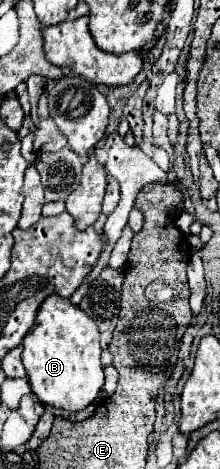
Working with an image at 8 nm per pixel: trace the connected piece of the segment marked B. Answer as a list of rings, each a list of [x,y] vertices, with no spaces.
[[[51,295],[41,303],[33,331],[23,339],[23,365],[33,393],[43,405],[71,413],[83,411],[103,389],[101,345],[95,321],[69,299]]]

